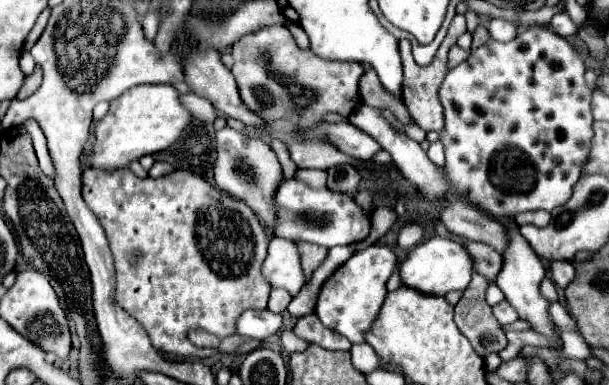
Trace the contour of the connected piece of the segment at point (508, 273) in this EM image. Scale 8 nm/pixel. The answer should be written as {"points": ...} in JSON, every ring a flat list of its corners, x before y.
{"points":[[507,228,509,234,509,248,503,254,503,268,497,276,497,286,503,290,505,300,517,310,521,320,527,320,531,324,531,328,539,334,543,334,547,340,551,340,551,344,557,344,561,338,555,332,555,324,549,316,549,300,539,292,539,284,545,278,545,268,539,260,539,256,531,250,531,246,527,244,527,240,523,240,523,236,517,232,517,228]]}

